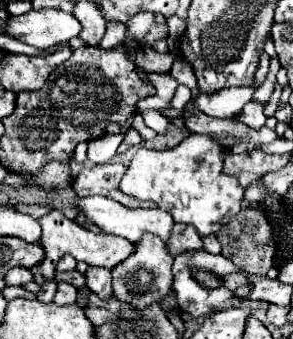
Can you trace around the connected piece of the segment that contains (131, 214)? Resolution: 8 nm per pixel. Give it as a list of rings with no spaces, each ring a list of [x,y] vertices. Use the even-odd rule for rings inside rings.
[[[84,197],[78,201],[78,207],[92,223],[102,227],[104,233],[126,237],[130,243],[136,243],[146,231],[152,231],[164,241],[168,241],[170,229],[174,225],[172,215],[168,215],[168,211],[130,209],[108,197]]]

